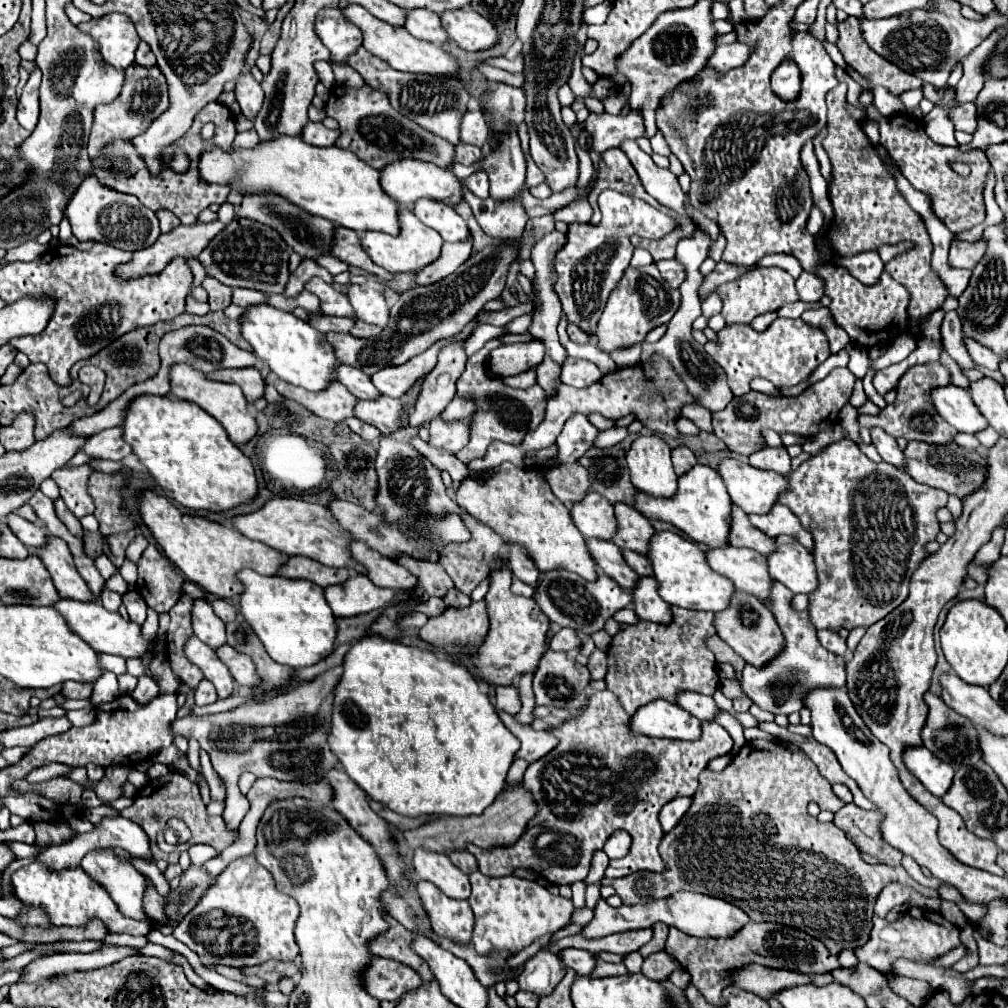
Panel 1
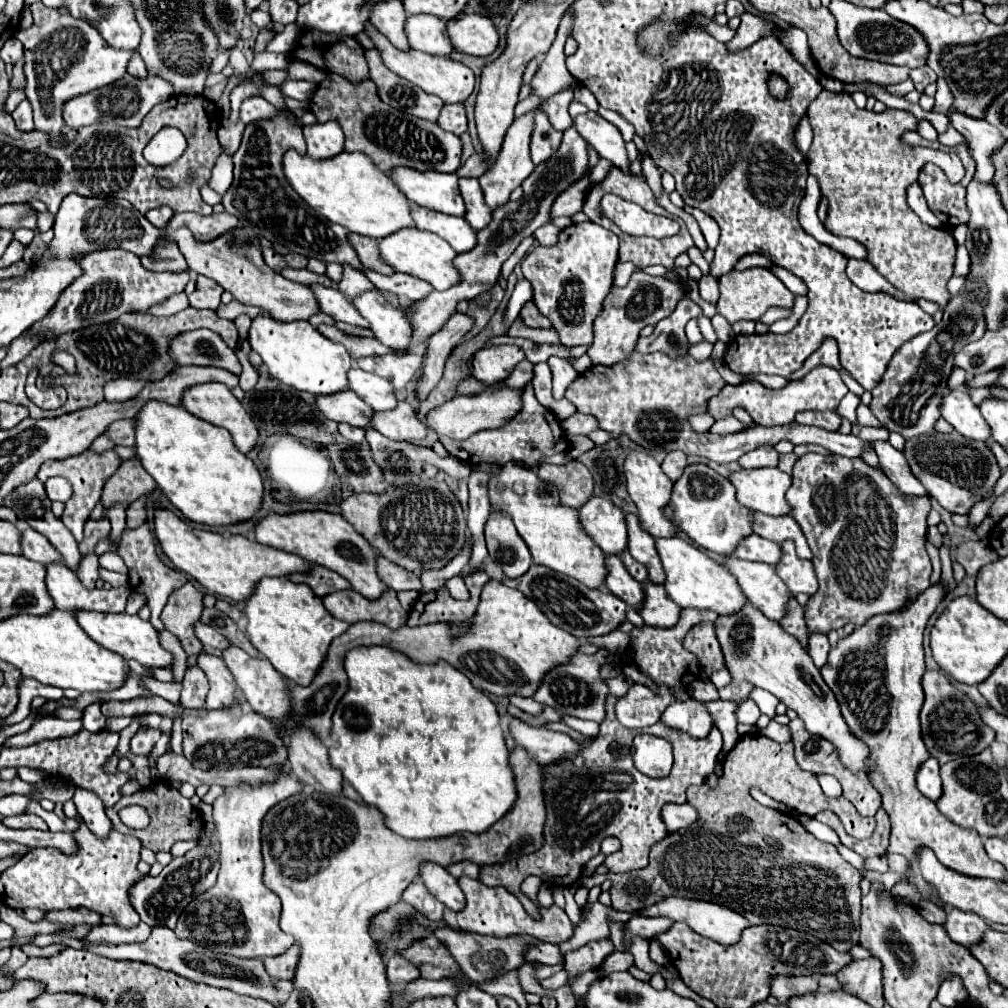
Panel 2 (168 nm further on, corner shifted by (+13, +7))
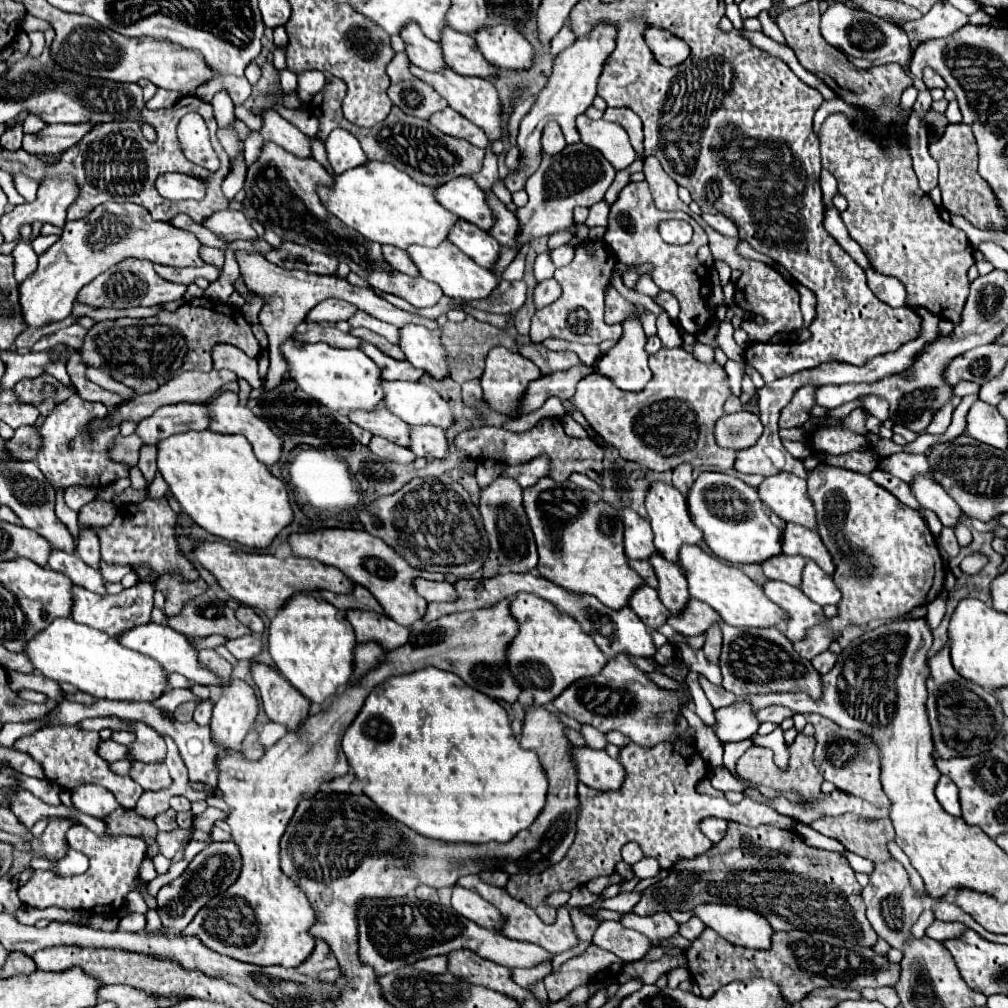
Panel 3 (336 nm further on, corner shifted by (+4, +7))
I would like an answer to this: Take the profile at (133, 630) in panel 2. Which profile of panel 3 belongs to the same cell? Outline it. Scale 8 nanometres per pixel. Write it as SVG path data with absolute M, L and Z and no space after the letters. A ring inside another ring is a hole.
M144 623L144 625L138 625L138 627L132 627L124 633L118 635L118 643L122 643L124 647L128 649L134 649L142 655L148 655L152 657L154 661L158 661L166 671L174 671L174 673L180 673L184 675L186 679L190 679L192 683L200 683L200 685L222 685L220 679L216 679L210 671L206 671L200 663L198 663L198 655L196 651L192 649L192 645L188 643L188 637L174 631L172 627L168 625L158 625L158 623Z

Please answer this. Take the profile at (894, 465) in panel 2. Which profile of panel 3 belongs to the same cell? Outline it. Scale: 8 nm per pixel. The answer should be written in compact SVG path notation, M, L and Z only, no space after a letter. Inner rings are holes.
M914 475L910 489L912 489L914 497L918 499L918 503L922 505L922 509L934 511L940 517L942 525L954 527L958 523L960 509L954 503L954 499L944 491L942 485L938 485L936 481L932 481L926 475Z

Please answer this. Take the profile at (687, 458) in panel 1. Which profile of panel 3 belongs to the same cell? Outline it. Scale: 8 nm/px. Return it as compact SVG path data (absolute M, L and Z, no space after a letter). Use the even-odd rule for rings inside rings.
M682 463L674 469L674 475L672 475L672 485L680 491L680 493L688 493L690 485L694 483L694 477L692 477L692 465L690 463Z

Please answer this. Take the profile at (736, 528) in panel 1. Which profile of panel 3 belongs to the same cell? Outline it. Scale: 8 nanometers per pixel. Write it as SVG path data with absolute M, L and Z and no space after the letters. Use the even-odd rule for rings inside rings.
M778 553L778 555L762 561L760 565L762 565L762 571L764 571L764 575L768 579L780 579L780 581L786 581L786 583L790 583L794 587L800 585L804 557Z

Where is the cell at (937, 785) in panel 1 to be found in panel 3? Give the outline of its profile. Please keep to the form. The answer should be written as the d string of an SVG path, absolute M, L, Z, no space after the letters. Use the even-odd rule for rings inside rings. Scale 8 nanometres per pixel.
M942 775L938 785L936 785L936 799L938 803L944 807L944 811L948 811L950 815L960 815L960 803L958 803L958 787L946 777Z

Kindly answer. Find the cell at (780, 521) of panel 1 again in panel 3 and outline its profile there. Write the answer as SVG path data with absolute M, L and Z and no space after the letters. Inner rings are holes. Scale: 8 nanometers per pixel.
M786 523L784 535L782 535L782 551L786 555L810 557L828 575L834 573L832 557L826 551L824 543L820 541L820 535L814 529L808 529L808 527L802 527L802 525L796 525L796 523Z

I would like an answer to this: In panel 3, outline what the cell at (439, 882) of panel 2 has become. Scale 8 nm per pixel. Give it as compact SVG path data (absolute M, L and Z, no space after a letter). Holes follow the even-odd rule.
M458 883L452 885L452 897L450 897L452 909L458 911L460 915L468 917L470 921L474 921L480 927L500 927L500 913L482 897L478 897L478 893L472 893L470 889L460 887Z

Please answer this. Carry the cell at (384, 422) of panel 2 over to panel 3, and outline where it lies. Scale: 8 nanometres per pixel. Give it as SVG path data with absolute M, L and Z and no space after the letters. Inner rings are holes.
M410 425L410 449L416 457L444 459L448 455L448 441L436 425Z

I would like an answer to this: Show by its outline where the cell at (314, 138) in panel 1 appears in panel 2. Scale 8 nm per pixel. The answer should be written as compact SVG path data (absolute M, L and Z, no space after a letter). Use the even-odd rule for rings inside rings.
M333 121L305 125L303 135L307 141L307 155L313 157L315 161L335 157L345 147L343 145L343 141L345 141L343 129Z

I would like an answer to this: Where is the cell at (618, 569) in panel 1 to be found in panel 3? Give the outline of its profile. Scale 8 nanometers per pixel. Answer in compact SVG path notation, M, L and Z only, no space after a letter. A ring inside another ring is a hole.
M640 585L632 597L630 597L630 607L632 611L644 621L644 625L648 625L648 629L656 629L658 625L666 623L668 617L668 609L662 605L662 601L658 599L656 589L648 587L648 585Z

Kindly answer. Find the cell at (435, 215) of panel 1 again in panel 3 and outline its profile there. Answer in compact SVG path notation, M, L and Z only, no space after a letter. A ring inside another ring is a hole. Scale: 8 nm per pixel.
M456 221L448 233L448 239L470 259L474 259L478 265L492 269L500 255L500 243L490 237L490 233L478 229L476 225L470 225L466 221Z

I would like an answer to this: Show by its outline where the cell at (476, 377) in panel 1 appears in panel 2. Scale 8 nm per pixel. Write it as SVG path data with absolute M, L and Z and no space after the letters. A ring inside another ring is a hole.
M525 385L525 393L523 393L523 409L521 413L507 423L501 429L495 431L479 431L475 435L471 435L469 439L461 441L459 445L445 445L443 447L457 459L465 461L467 465L481 465L481 463L497 463L497 465L505 465L509 461L515 463L523 463L523 465L537 465L539 457L543 455L555 455L555 453L565 453L569 449L569 443L565 439L565 433L557 421L557 417L551 413L547 419L547 409L535 399L533 395L533 385Z

